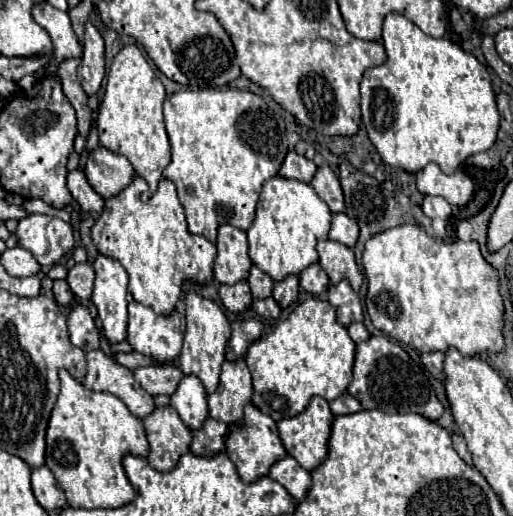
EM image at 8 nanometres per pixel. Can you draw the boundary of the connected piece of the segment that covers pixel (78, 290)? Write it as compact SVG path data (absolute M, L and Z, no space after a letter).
M89 262L75 264L67 274L67 282L69 282L75 298L79 298L79 300L89 300L91 298L93 280L95 280L95 272L93 272Z

